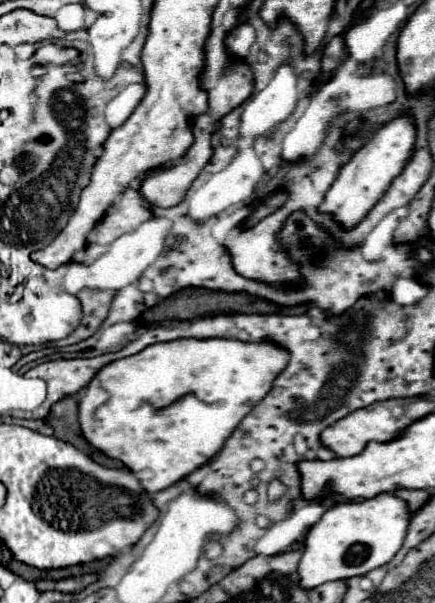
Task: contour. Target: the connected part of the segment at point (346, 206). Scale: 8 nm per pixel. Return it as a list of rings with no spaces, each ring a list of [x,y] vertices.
[[[406,117],[394,119],[386,123],[384,127],[378,127],[372,133],[372,137],[340,169],[336,181],[332,183],[332,187],[328,189],[320,205],[320,211],[332,213],[334,219],[346,227],[354,227],[374,207],[374,203],[384,195],[390,181],[404,169],[406,161],[412,155],[414,139],[416,139],[414,125]]]

